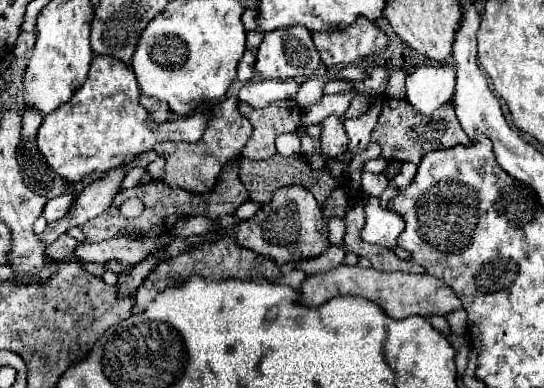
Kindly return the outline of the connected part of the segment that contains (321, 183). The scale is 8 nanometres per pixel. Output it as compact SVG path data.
M275 154L275 156L269 158L269 160L249 160L249 158L241 158L241 160L239 160L239 178L241 178L243 186L245 186L247 192L249 192L249 200L251 200L251 202L257 202L257 204L269 202L269 198L271 198L271 194L273 194L275 190L279 190L279 188L283 188L283 186L293 186L293 184L299 184L299 186L307 188L307 190L315 196L315 200L317 200L319 204L325 204L327 198L329 198L329 194L331 194L333 190L337 190L337 188L343 190L343 194L347 196L349 202L361 202L361 200L363 200L363 192L361 192L361 190L355 190L355 188L351 186L351 180L349 180L349 178L343 176L343 178L339 180L339 178L331 176L329 168L313 170L313 168L309 166L307 158L305 158L305 156L299 156L299 154L297 154L297 156L289 156L289 158L285 158L285 156L281 156L281 154Z

